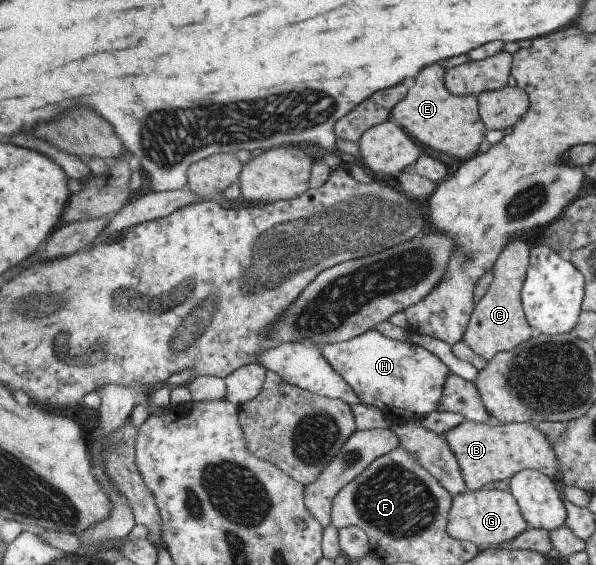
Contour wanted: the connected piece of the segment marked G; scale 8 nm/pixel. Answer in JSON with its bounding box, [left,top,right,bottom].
[447,487,527,549]

